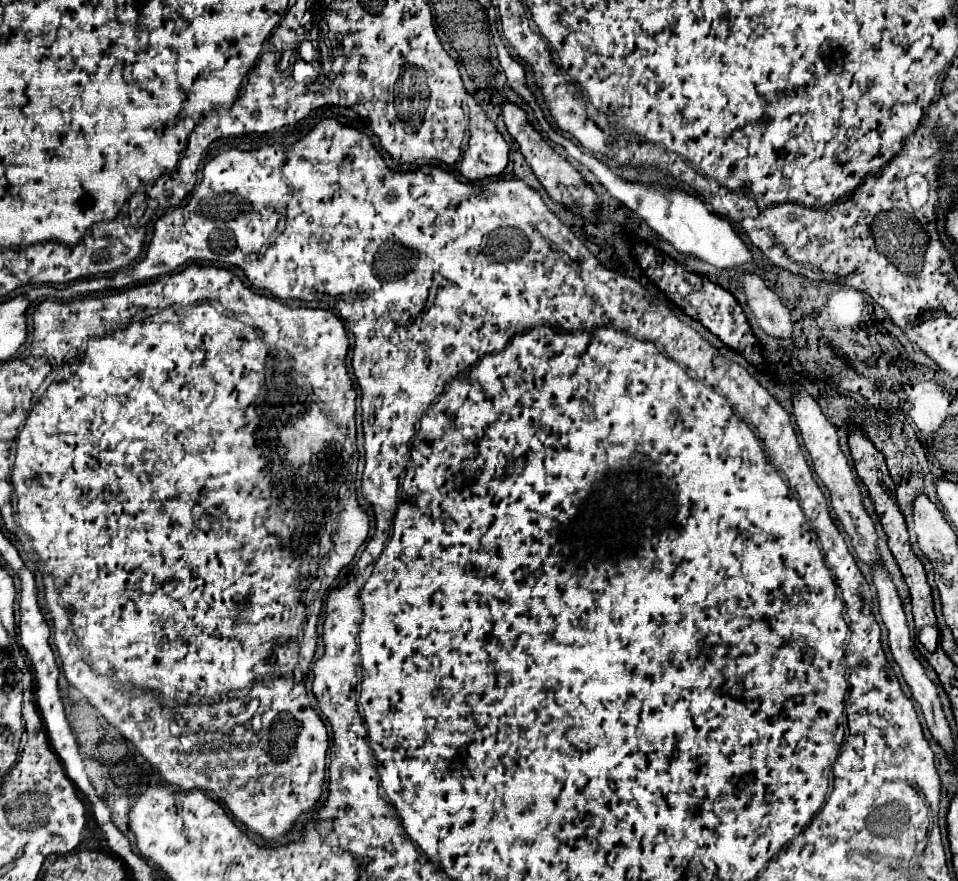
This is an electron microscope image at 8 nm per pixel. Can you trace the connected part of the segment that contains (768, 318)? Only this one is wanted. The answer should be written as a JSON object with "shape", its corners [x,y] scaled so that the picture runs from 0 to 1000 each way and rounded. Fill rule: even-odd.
{"shape":[[[777,309],[772,316],[772,325],[779,334],[783,352],[789,359],[791,370],[804,381],[823,384],[827,379],[825,354],[814,343],[814,338],[795,320],[795,316],[785,309]]]}

